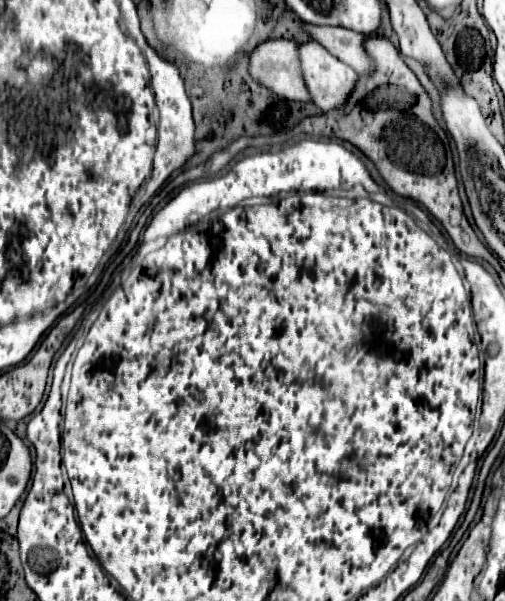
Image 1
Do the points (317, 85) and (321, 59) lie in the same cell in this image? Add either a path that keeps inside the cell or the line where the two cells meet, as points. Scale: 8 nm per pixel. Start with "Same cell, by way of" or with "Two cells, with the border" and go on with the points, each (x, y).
Same cell, by way of (317, 72)

